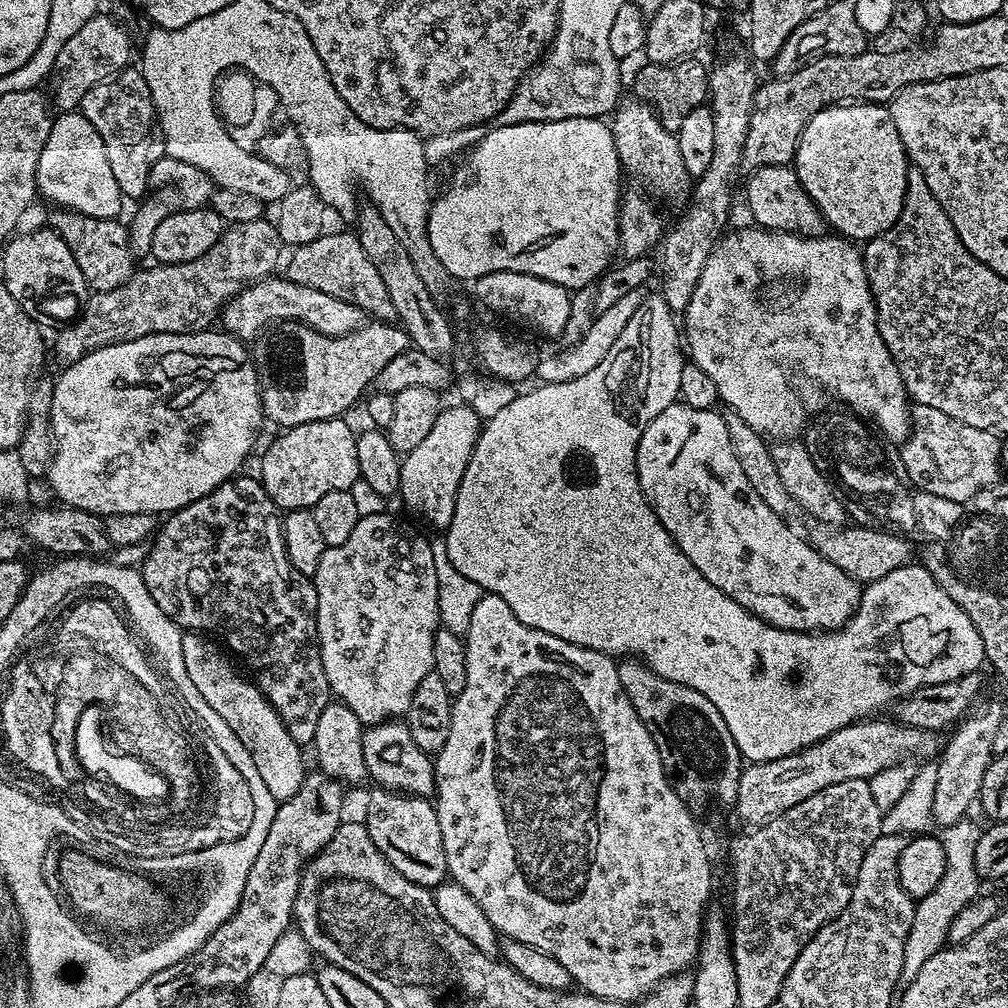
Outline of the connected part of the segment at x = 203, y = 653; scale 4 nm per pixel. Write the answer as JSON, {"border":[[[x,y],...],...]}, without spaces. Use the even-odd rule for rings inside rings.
{"border":[[[198,632],[182,635],[182,662],[186,662],[186,674],[190,674],[190,682],[194,682],[210,710],[215,710],[222,722],[238,734],[238,742],[250,750],[250,758],[254,758],[254,766],[258,766],[258,775],[266,782],[266,790],[270,790],[277,802],[294,798],[306,775],[304,756],[300,753],[303,751],[301,745],[290,738],[290,730],[286,730],[282,718],[278,718],[274,706],[262,695],[259,686],[249,677],[247,680],[231,664],[233,661],[223,647]]]}

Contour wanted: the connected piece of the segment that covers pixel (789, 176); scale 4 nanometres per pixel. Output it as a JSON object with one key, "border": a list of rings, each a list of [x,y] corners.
{"border":[[[787,164],[778,166],[759,166],[744,188],[744,200],[748,203],[748,212],[759,227],[769,232],[789,232],[795,236],[823,236],[826,232],[824,217],[818,206],[806,194],[796,177],[795,167]]]}

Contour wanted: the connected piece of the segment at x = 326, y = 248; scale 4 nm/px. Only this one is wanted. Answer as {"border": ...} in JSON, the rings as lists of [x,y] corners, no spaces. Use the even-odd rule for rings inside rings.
{"border":[[[325,231],[314,242],[291,249],[290,255],[286,276],[298,282],[298,286],[322,290],[322,294],[330,294],[330,298],[342,298],[342,302],[358,306],[369,317],[380,322],[388,322],[395,317],[396,311],[390,302],[390,294],[386,294],[386,286],[382,286],[382,277],[378,275],[378,270],[374,270],[374,262],[366,258],[360,239],[351,231]]]}

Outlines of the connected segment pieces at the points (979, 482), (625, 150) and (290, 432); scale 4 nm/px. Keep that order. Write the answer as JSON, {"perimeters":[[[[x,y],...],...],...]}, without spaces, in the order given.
{"perimeters":[[[[918,403],[911,405],[910,417],[908,439],[899,452],[904,472],[917,489],[937,495],[938,498],[968,502],[983,488],[989,488],[1001,479],[1001,437],[997,433],[966,426],[966,422],[950,418],[950,414],[934,410],[934,406]]],[[[635,98],[626,100],[616,108],[610,120],[621,169],[627,175],[629,172],[634,179],[641,180],[644,183],[643,191],[649,197],[659,201],[661,205],[664,203],[677,210],[683,209],[692,195],[694,178],[682,162],[682,150],[678,150],[676,133],[666,130],[666,126],[662,126],[656,111],[643,100]]],[[[337,418],[335,420],[319,420],[318,422],[306,422],[299,424],[293,428],[281,431],[280,437],[269,446],[264,452],[264,457],[260,460],[260,473],[258,479],[264,485],[266,494],[270,494],[270,498],[275,502],[277,508],[281,510],[291,510],[294,508],[312,508],[318,502],[318,498],[322,498],[326,494],[330,494],[333,490],[349,491],[353,486],[352,483],[357,483],[360,480],[360,471],[358,470],[358,446],[356,445],[357,433],[352,432],[352,428],[347,424],[347,419]]]]}

